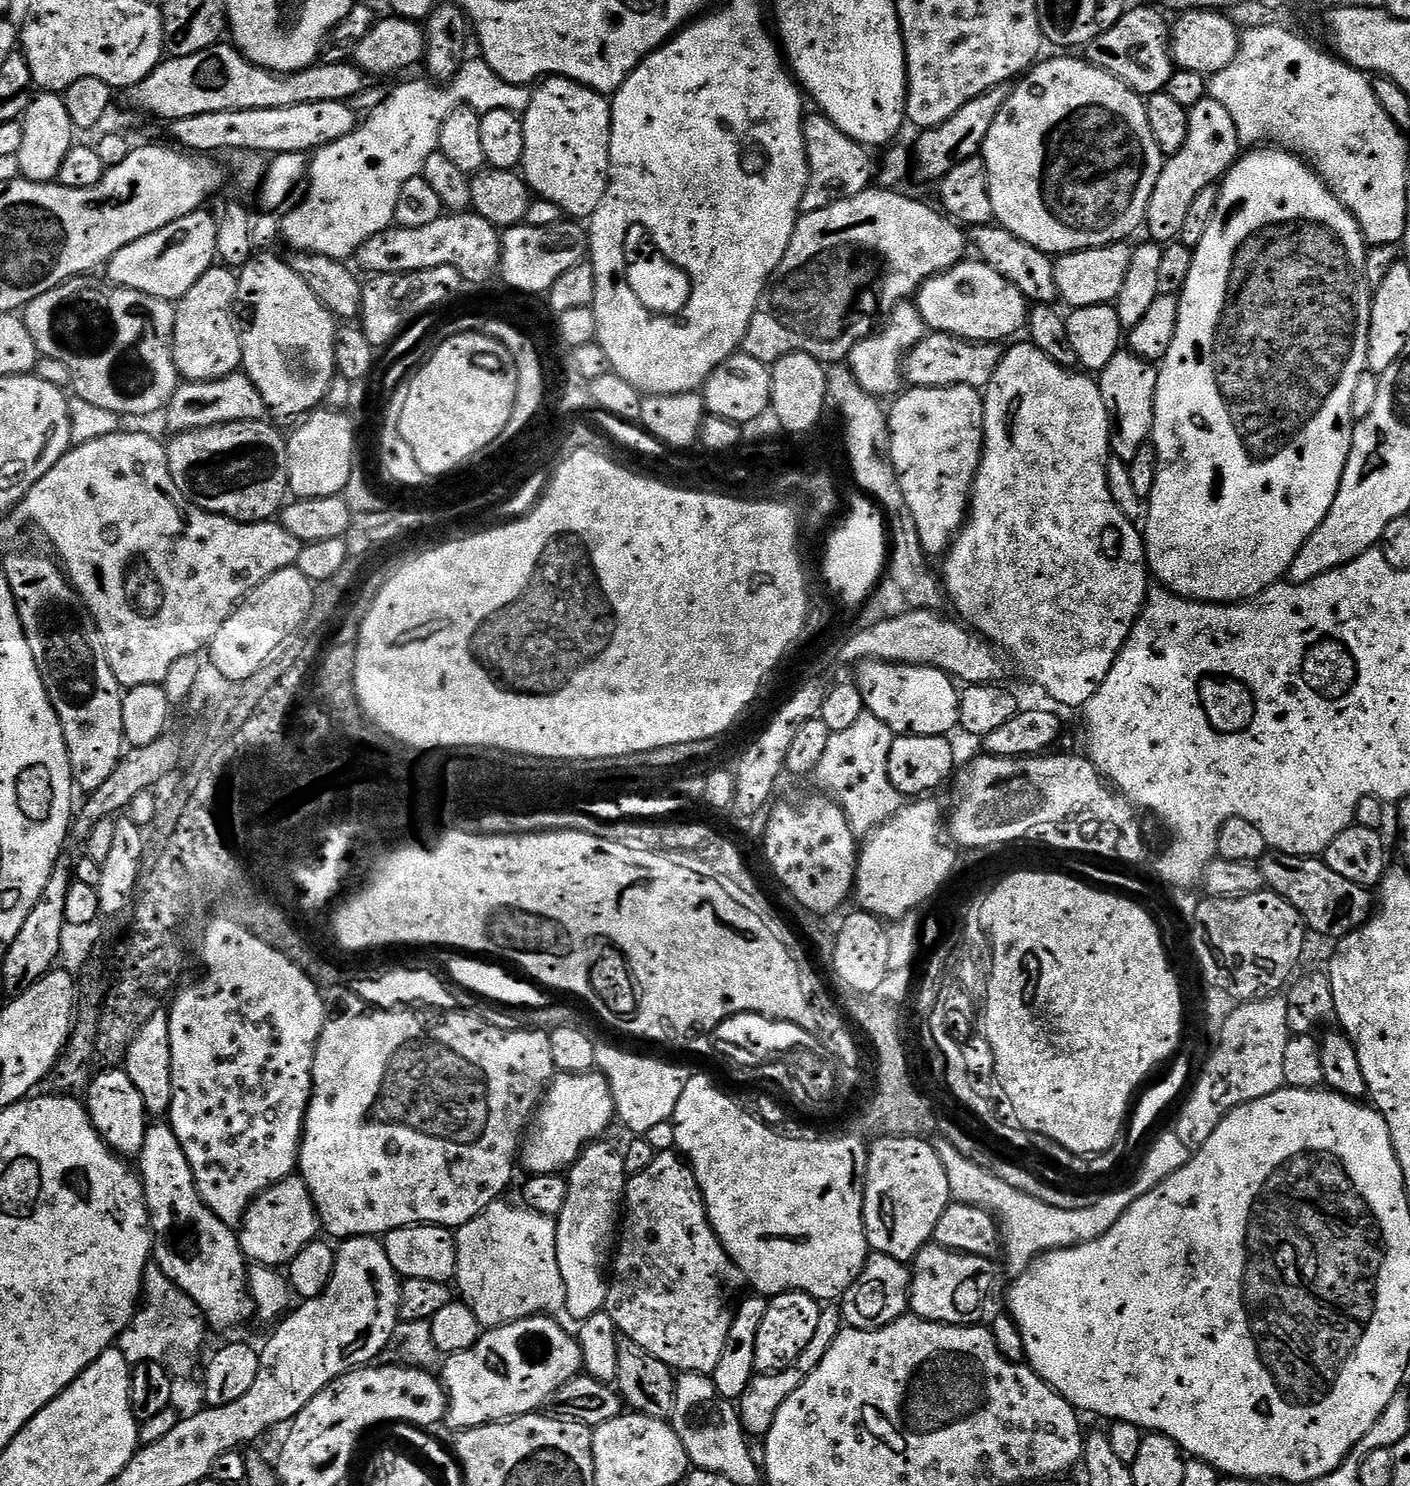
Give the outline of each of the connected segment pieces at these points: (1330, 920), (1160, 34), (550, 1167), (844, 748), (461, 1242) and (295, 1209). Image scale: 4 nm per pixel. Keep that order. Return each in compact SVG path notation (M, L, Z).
M1268 854L1259 861L1258 867L1265 885L1271 891L1277 892L1286 902L1290 902L1290 906L1294 906L1294 910L1298 910L1298 914L1302 914L1305 925L1311 931L1313 928L1320 936L1333 936L1333 938L1349 936L1355 928L1361 928L1374 911L1373 893L1354 882L1349 882L1347 878L1341 878L1339 874L1334 874L1334 870L1330 870L1330 866L1326 866L1323 859L1311 856Z
M1129 7L1123 16L1098 38L1086 45L1088 63L1114 74L1124 84L1128 84L1142 97L1150 97L1163 92L1168 87L1174 71L1174 61L1170 47L1170 24L1164 21L1165 13L1159 7Z
M599 1071L582 1075L560 1074L548 1085L544 1099L534 1113L534 1119L522 1144L522 1168L532 1176L551 1172L563 1173L572 1167L581 1152L593 1141L599 1141L616 1116L612 1091Z
M865 710L849 729L833 732L814 773L819 789L831 794L840 805L858 838L866 838L874 829L896 816L906 803L906 798L894 789L889 778L890 746L895 737L880 718Z
M494 1201L485 1212L454 1232L454 1288L463 1304L474 1310L474 1318L484 1330L531 1316L563 1313L567 1302L556 1249L557 1221L530 1207L506 1201Z
M293 1174L267 1188L248 1207L238 1228L240 1248L253 1265L279 1269L286 1266L312 1240L321 1235L320 1215L312 1201L310 1190L303 1176Z

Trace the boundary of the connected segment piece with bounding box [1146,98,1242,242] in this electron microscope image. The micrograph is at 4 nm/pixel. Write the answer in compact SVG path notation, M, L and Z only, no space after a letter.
M1205 98L1198 106L1188 109L1188 121L1190 130L1186 134L1186 146L1165 159L1162 174L1158 174L1158 182L1154 182L1154 194L1150 194L1146 232L1148 228L1152 235L1149 237L1156 242L1172 242L1179 237L1194 198L1198 198L1206 186L1216 184L1242 152L1234 118L1230 118L1222 102Z

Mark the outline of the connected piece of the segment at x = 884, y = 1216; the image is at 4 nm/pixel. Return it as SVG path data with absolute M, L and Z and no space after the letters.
M881 1136L871 1141L868 1150L868 1169L864 1179L864 1228L868 1231L868 1247L872 1252L881 1252L890 1258L905 1262L915 1260L916 1255L932 1240L934 1230L938 1226L938 1218L942 1218L942 1210L946 1210L946 1206L951 1200L950 1182L946 1182L946 1169L942 1167L942 1158L938 1158L935 1143L929 1142L927 1139L919 1140L901 1136Z

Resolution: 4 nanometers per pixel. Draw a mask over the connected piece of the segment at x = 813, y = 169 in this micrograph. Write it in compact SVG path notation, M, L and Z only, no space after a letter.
M816 110L813 113L813 116L811 113L804 117L804 141L806 142L806 158L808 159L808 188L804 192L804 197L800 203L801 213L822 210L834 202L854 198L854 194L865 192L874 180L874 160L872 164L871 158L868 157L870 155L869 149L865 145L854 142L854 138L842 134L842 130L838 130L838 126L834 126L834 122L830 122L830 118L826 118L823 112Z

